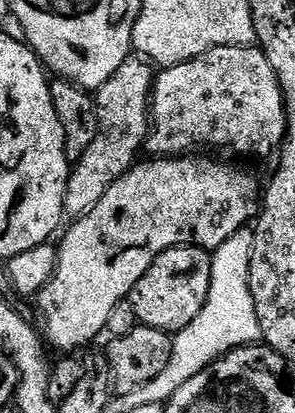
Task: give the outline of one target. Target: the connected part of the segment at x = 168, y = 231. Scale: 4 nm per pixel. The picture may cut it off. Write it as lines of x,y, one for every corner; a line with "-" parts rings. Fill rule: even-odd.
185,154
171,158
148,158
145,164
133,164
130,171
122,174
122,178
118,178
118,182
102,194
102,202
98,202
94,210
79,217
73,223
76,225
68,233
63,233
64,241
59,241
56,250
58,266
38,297
40,316
44,319
42,332
53,349
61,348
64,351
61,353
72,354
75,348
86,347
99,332
103,333
114,306
118,306
120,300
131,297
138,278
142,278
142,274
146,274
146,270
150,270
153,262
166,250
191,244
215,250
257,215
262,184
246,169
211,160
208,156
211,155

